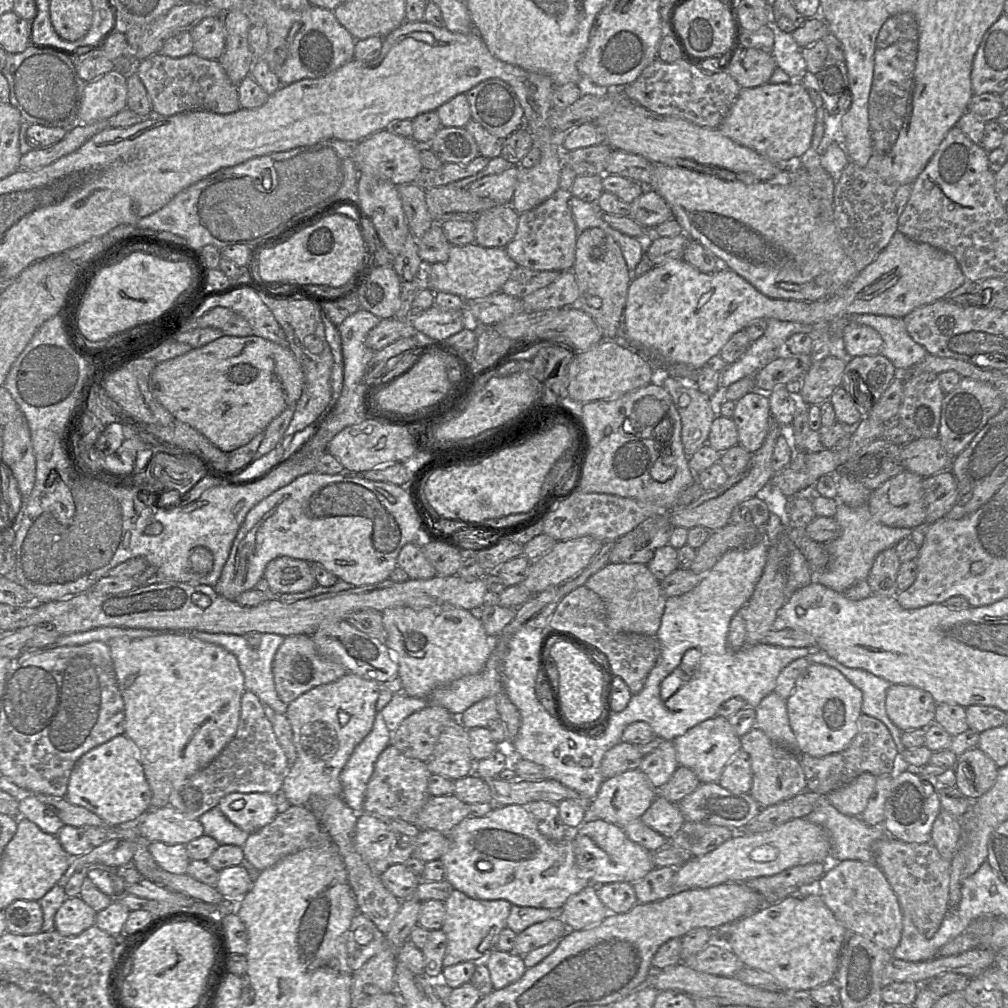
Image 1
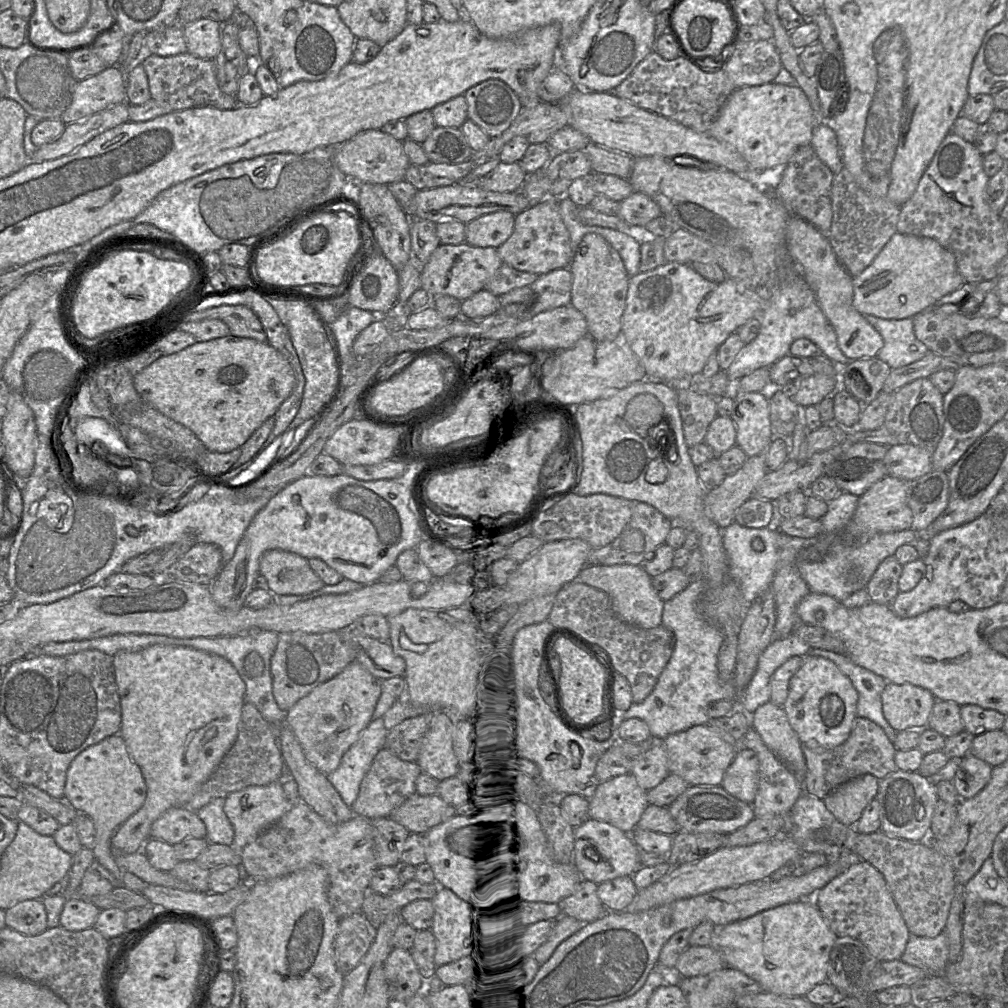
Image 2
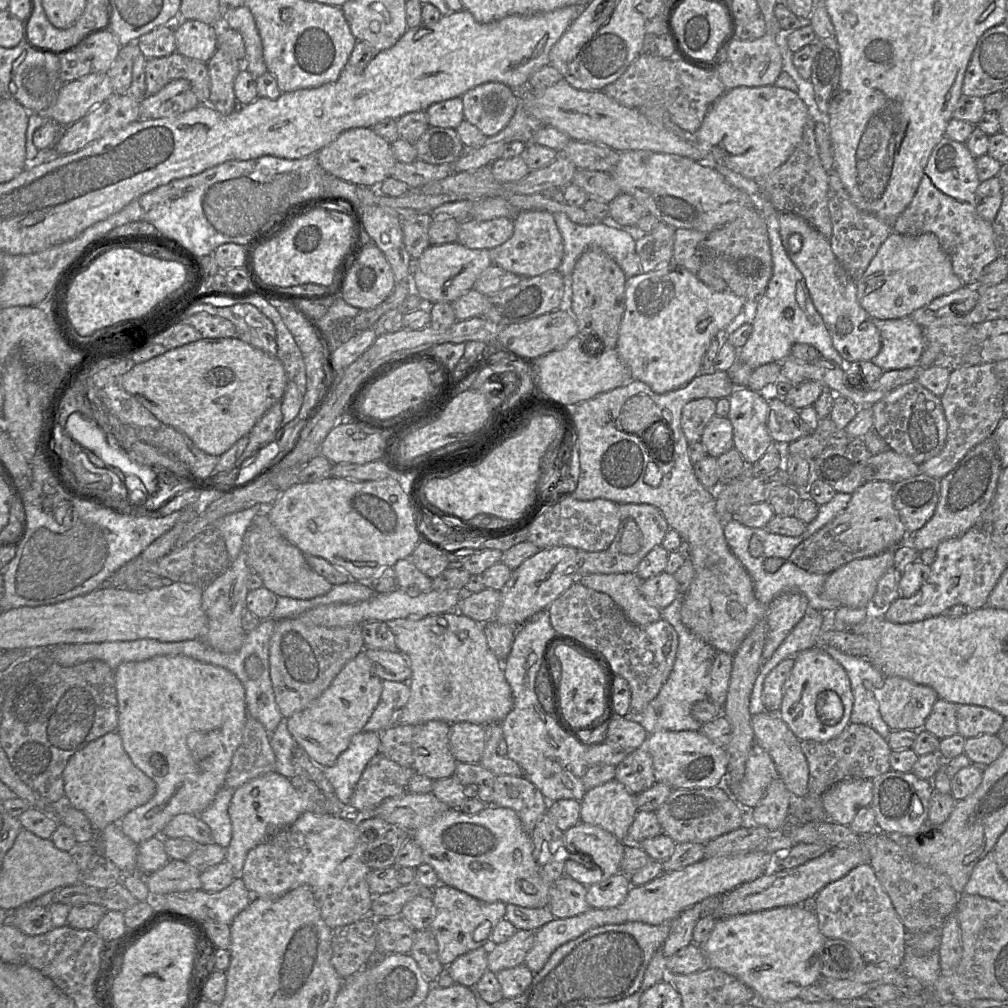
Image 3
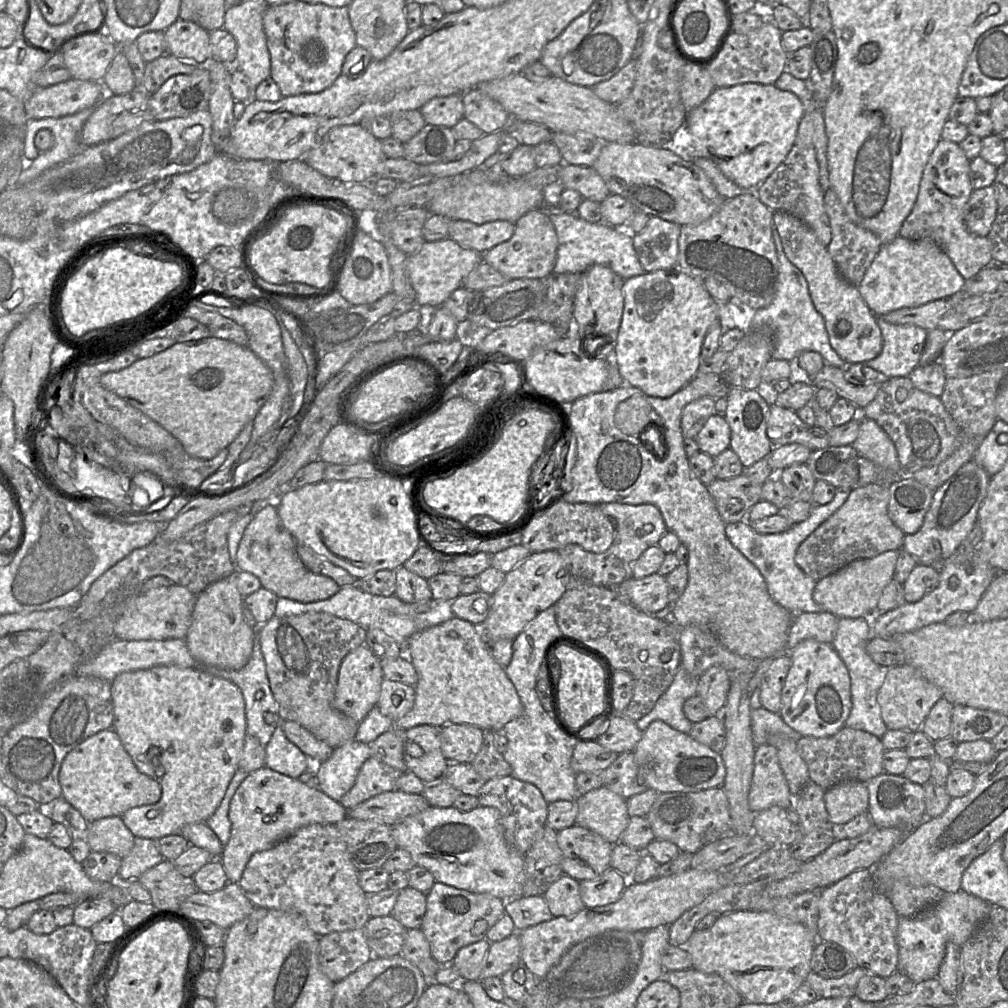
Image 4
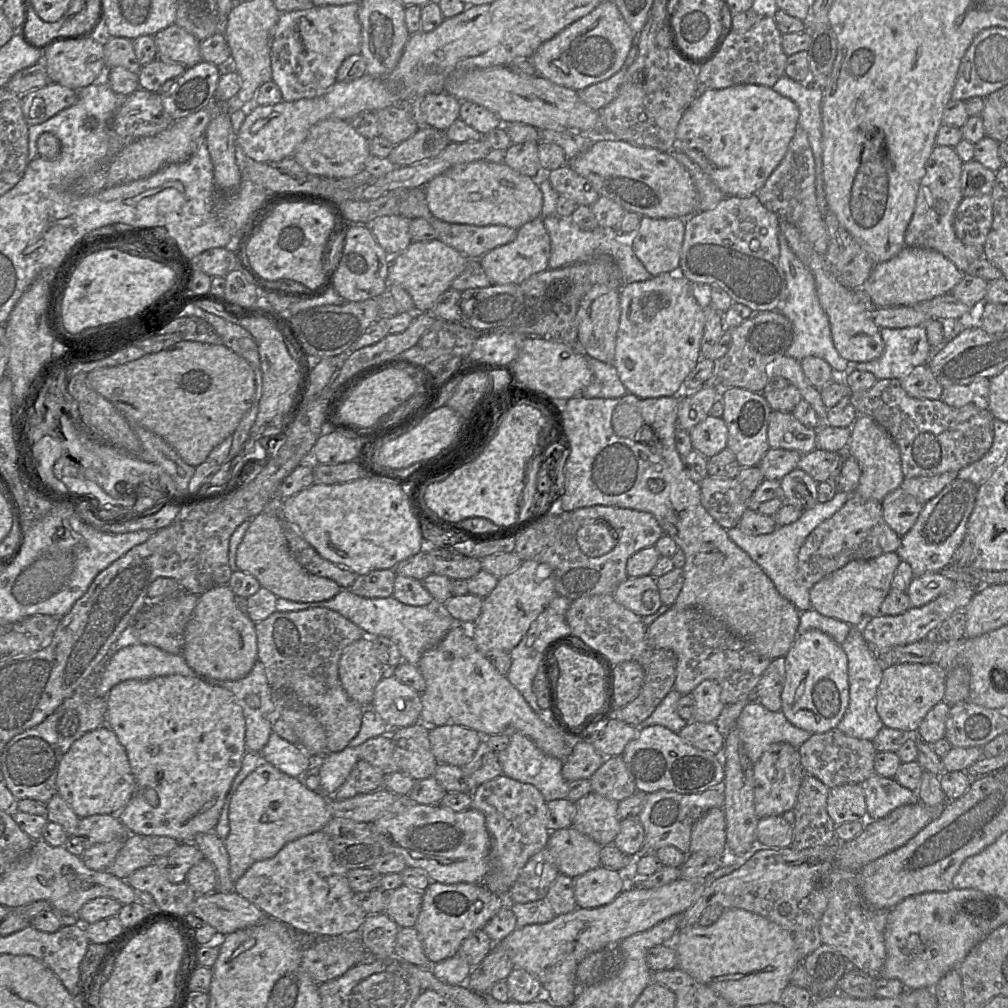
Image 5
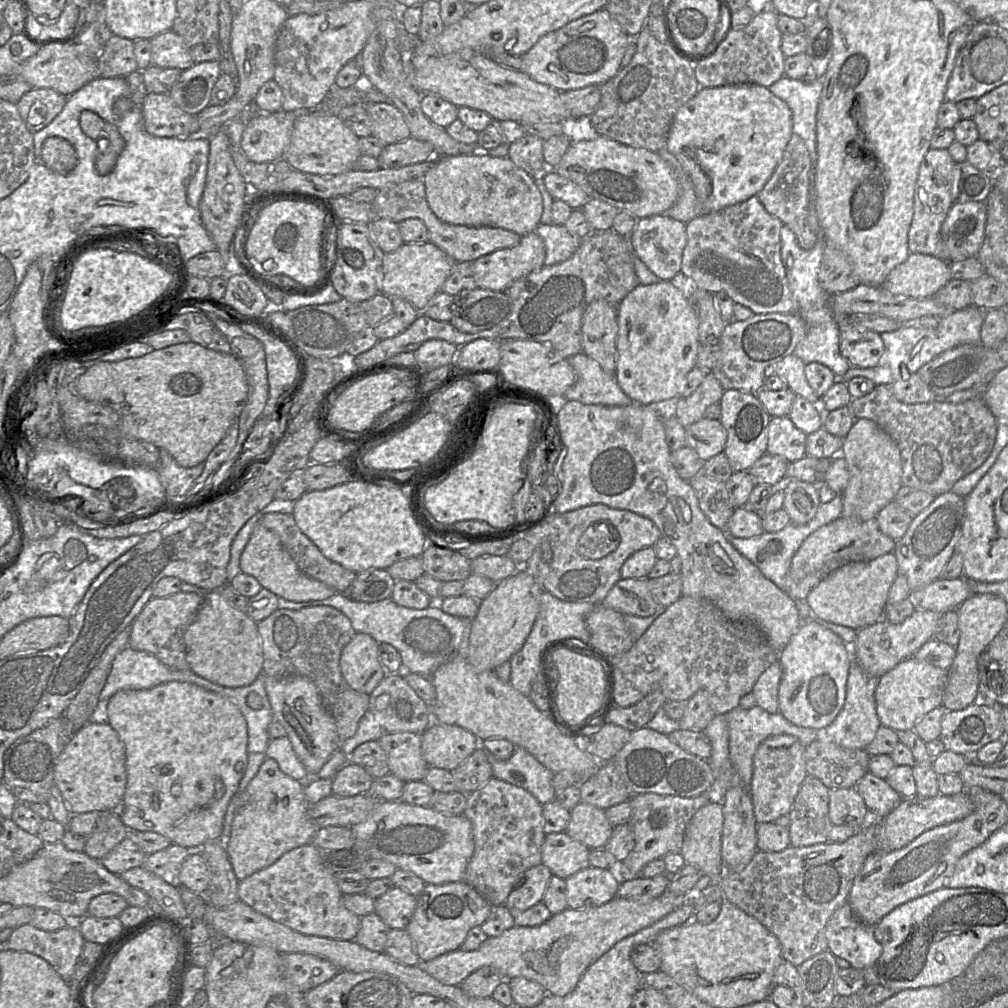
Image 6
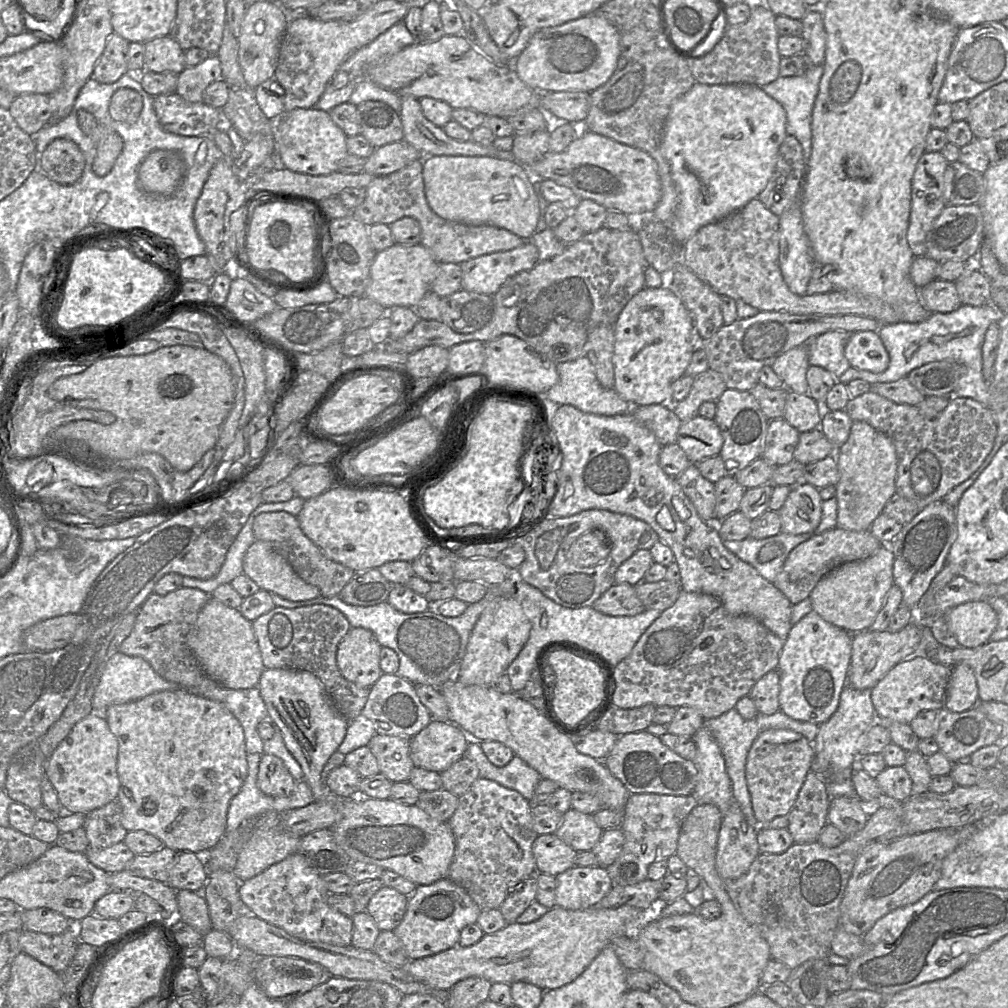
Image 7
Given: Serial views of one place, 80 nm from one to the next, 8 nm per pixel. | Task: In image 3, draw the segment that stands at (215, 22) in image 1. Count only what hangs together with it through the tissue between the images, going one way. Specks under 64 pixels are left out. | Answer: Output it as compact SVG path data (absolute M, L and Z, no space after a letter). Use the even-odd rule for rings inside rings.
M177 20L174 26L176 52L207 63L215 53L219 25L198 20Z

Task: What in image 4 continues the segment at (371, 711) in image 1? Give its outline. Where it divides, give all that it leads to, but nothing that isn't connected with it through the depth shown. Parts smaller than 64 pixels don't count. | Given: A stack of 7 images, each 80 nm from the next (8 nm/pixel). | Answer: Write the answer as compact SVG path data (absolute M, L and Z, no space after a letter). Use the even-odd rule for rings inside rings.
M366 644L357 647L348 653L341 662L333 701L334 707L360 723L377 705L383 679L381 660L372 653ZM283 720L280 724L289 741L299 747L310 760L323 762L332 755L334 751L333 747L315 737L299 723L291 720Z

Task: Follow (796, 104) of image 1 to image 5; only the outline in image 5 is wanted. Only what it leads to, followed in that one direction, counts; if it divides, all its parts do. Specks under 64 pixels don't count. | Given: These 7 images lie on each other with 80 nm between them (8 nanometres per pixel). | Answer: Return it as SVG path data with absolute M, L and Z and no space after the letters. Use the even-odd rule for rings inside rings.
M742 84L723 89L701 89L682 115L675 138L681 141L681 152L695 162L726 197L748 197L755 194L783 159L798 126L799 110L787 97L772 87Z

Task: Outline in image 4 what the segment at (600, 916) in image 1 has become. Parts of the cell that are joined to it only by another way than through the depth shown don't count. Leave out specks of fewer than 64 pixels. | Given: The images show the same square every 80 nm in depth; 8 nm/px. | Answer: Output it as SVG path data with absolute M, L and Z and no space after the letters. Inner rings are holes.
M563 873L543 895L554 917L573 916L585 907L579 883Z

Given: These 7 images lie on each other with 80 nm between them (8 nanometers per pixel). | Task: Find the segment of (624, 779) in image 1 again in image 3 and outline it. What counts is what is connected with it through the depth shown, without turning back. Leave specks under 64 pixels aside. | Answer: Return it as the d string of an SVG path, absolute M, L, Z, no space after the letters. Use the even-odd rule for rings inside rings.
M615 779L596 786L580 801L580 821L598 826L618 840L628 842L628 831L638 813L635 796Z

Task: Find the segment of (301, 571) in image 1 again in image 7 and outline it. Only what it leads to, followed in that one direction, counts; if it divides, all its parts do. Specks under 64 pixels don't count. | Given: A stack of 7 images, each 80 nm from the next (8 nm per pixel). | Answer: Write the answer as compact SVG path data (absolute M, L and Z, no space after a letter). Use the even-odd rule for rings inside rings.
M255 540L243 560L243 573L260 589L298 602L321 596L320 590L305 582L291 565L265 541Z

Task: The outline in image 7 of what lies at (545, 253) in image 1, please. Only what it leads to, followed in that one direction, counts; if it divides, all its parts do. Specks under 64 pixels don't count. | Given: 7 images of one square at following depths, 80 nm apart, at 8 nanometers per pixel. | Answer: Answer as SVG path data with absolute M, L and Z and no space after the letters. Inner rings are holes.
M530 240L516 248L480 255L460 263L462 289L493 295L509 278L539 262L539 251Z

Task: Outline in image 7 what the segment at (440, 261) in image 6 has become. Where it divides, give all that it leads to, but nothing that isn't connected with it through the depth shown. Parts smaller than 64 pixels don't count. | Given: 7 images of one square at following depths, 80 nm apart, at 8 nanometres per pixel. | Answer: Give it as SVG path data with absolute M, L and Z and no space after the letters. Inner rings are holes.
M422 244L393 246L377 252L370 268L369 284L364 296L378 302L386 309L404 306L413 307L430 290L432 281L437 276L439 263Z

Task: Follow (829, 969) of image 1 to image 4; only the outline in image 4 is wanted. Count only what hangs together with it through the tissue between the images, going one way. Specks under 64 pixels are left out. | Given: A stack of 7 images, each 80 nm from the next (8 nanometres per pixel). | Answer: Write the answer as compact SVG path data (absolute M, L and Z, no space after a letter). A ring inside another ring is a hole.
M733 911L721 914L711 928L695 930L685 947L691 955L692 968L703 973L718 974L743 998L755 1004L788 1003L791 995L805 983L811 970L811 958L818 940L800 923L767 911Z

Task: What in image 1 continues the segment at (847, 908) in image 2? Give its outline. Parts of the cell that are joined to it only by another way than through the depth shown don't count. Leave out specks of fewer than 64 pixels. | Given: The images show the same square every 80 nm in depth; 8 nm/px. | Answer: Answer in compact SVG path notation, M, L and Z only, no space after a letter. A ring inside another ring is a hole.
M858 860L830 862L813 889L846 930L868 938L889 952L898 946L903 929L902 910L896 894L876 864Z

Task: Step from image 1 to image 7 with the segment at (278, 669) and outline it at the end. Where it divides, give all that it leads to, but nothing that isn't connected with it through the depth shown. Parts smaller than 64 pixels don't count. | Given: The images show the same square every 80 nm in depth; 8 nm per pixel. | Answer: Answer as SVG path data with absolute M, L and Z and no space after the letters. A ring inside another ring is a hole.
M315 604L294 609L274 607L252 622L264 667L294 669L313 673L322 683L337 710L351 722L358 717L370 694L370 687L361 687L341 674L337 663L338 645L351 626L338 609Z

